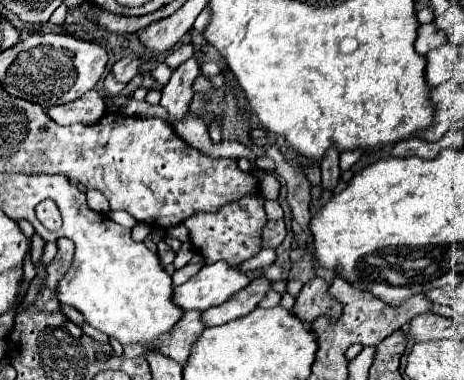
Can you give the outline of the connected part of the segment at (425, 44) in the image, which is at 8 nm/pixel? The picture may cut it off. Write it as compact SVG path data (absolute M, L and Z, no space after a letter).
M423 24L423 26L419 26L419 36L417 36L417 42L415 42L415 50L417 50L417 54L425 56L429 50L439 48L445 42L447 42L445 32L435 28L435 24Z

